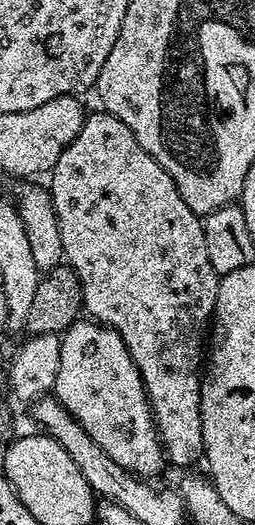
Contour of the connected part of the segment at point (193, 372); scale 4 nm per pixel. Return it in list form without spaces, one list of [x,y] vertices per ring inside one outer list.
[[[104,110],[90,111],[85,117],[83,126],[79,134],[59,154],[59,162],[55,162],[51,173],[53,181],[47,184],[49,197],[55,206],[55,218],[59,218],[59,238],[63,238],[63,250],[65,251],[63,260],[66,265],[72,268],[74,274],[81,281],[83,308],[92,319],[98,324],[105,324],[108,328],[113,328],[123,338],[135,366],[145,383],[145,393],[149,399],[149,409],[153,412],[153,423],[157,425],[157,437],[161,440],[161,449],[165,452],[166,461],[170,465],[174,464],[182,470],[192,469],[196,460],[200,461],[205,454],[203,446],[203,418],[201,417],[201,382],[203,379],[203,352],[201,347],[206,347],[205,331],[210,331],[211,317],[215,298],[217,297],[217,281],[219,279],[217,271],[211,266],[211,258],[207,258],[207,238],[205,237],[205,225],[202,217],[197,216],[187,202],[179,194],[171,174],[139,146],[135,134],[119,122],[110,112]]]

